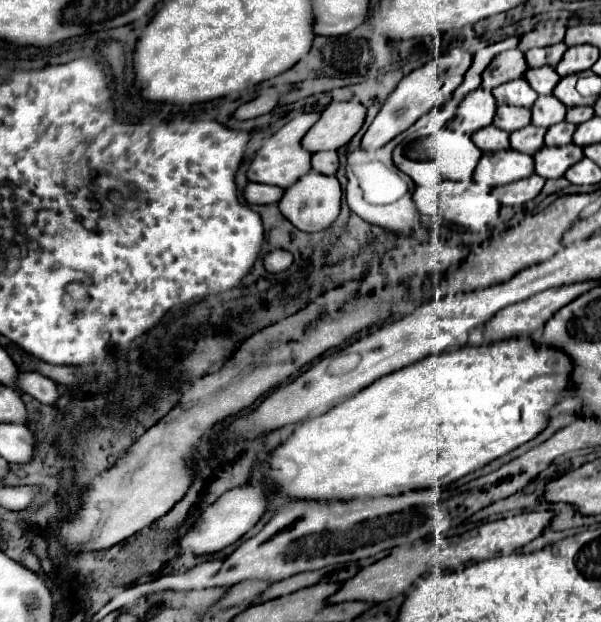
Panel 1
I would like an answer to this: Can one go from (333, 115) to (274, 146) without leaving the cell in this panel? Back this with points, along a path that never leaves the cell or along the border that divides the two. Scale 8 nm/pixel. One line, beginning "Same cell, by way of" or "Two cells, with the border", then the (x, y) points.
Two cells, with the border (312, 154), (311, 151), (306, 150), (302, 146), (302, 138), (318, 122), (321, 113)

